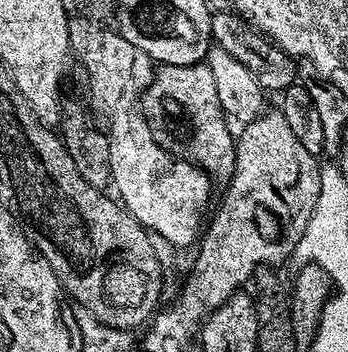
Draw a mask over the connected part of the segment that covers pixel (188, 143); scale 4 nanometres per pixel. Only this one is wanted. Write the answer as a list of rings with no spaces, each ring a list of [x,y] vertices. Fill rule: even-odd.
[[[160,65],[144,90],[138,106],[160,148],[173,157],[203,169],[213,182],[227,183],[236,170],[236,142],[228,130],[229,118],[218,103],[218,87],[210,67],[199,65]]]

